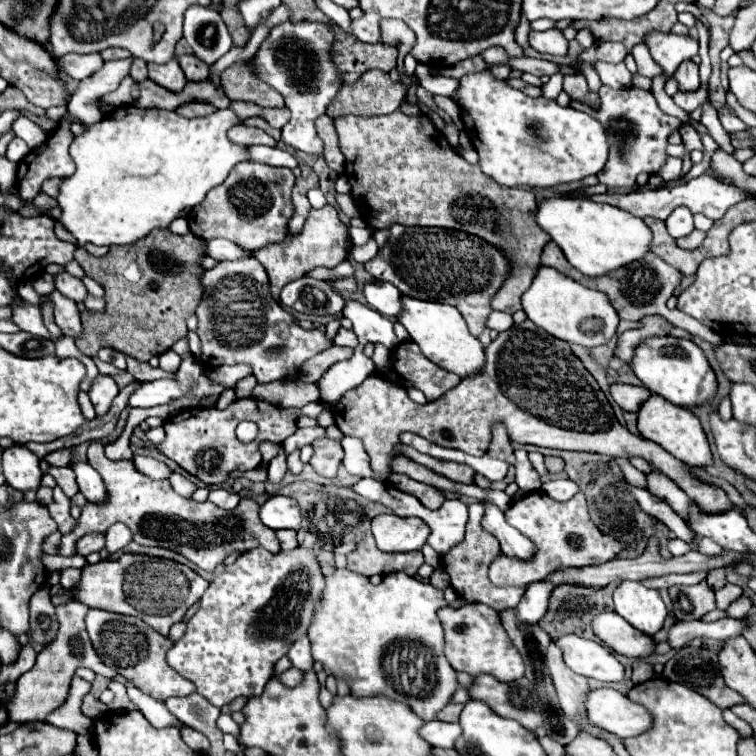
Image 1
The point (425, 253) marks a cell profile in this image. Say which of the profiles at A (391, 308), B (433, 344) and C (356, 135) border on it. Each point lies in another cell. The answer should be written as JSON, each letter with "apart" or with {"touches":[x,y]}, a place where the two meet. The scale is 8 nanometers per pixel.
{"A":{"touches":[390,284]},"B":{"touches":[449,305]},"C":{"touches":[473,235]}}

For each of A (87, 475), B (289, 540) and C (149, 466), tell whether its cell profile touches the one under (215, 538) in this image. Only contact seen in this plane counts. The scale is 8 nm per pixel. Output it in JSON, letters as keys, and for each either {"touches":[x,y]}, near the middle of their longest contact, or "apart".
{"A":{"touches":[103,483]},"B":{"touches":[278,539]},"C":{"touches":[146,475]}}

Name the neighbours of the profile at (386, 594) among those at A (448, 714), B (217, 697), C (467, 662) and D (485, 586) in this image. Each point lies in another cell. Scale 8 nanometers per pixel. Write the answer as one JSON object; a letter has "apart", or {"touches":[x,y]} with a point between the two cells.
{"A":{"touches":[441,708]},"B":{"touches":[315,604]},"C":{"touches":[444,634]},"D":{"touches":[464,598]}}

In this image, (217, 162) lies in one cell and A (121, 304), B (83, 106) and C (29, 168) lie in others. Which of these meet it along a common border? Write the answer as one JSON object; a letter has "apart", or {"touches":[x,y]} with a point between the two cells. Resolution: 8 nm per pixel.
{"A":{"touches":[138,239]},"B":{"touches":[95,122]},"C":{"touches":[71,159]}}

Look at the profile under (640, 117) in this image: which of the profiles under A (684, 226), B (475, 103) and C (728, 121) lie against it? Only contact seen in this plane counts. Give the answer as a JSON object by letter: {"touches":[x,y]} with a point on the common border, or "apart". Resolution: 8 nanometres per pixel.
{"A":"apart","B":{"touches":[602,128]},"C":"apart"}

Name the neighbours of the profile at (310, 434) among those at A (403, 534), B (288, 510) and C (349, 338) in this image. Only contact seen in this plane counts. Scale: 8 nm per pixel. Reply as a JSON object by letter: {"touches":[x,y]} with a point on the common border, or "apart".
{"A":"apart","B":"apart","C":"apart"}

